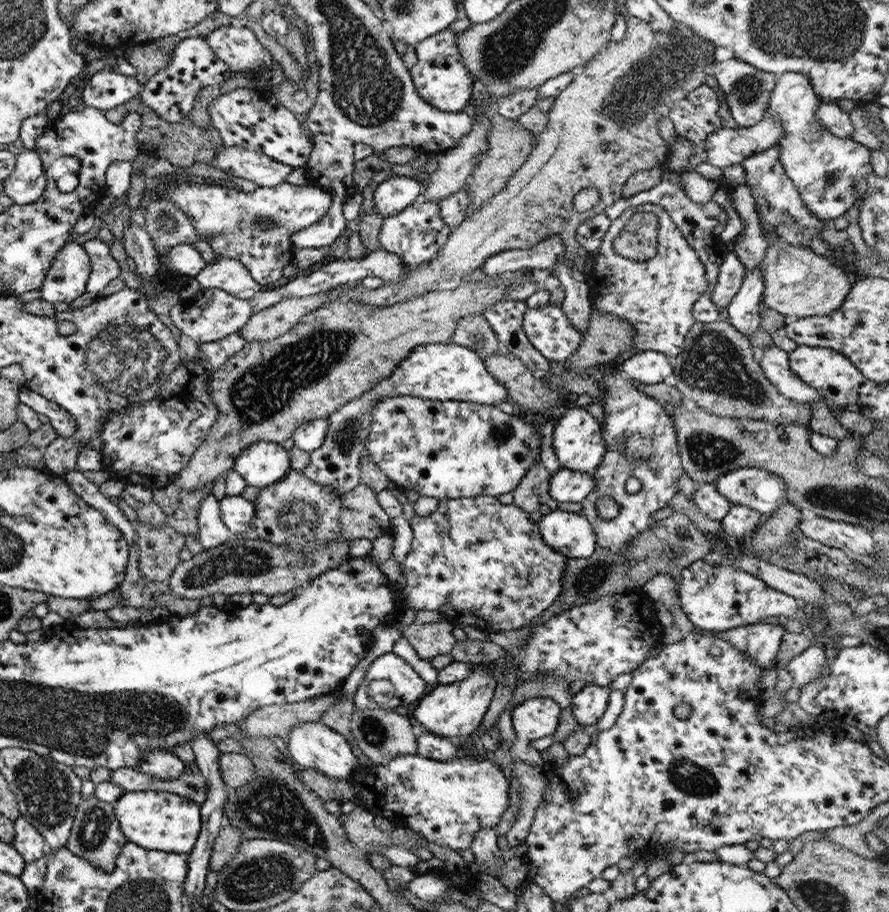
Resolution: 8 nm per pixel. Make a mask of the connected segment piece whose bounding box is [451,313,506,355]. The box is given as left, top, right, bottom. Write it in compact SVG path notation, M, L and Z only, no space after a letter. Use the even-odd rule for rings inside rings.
M470 314L462 318L456 325L451 338L454 343L468 347L477 353L493 355L506 353L498 344L495 332L490 323L484 319L483 314Z

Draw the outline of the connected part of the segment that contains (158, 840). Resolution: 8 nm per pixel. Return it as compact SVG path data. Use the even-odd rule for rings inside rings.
M150 790L124 793L113 803L113 807L121 833L146 850L187 855L194 848L202 828L199 804L172 792Z

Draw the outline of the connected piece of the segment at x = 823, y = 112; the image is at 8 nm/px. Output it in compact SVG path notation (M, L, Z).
M826 101L819 104L817 120L834 136L848 137L853 132L848 105L840 101Z

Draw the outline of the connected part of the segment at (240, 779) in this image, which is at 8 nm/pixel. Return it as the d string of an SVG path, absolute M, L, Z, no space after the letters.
M220 753L219 767L222 780L224 780L228 787L240 789L240 787L252 783L252 776L255 774L255 766L248 755Z

